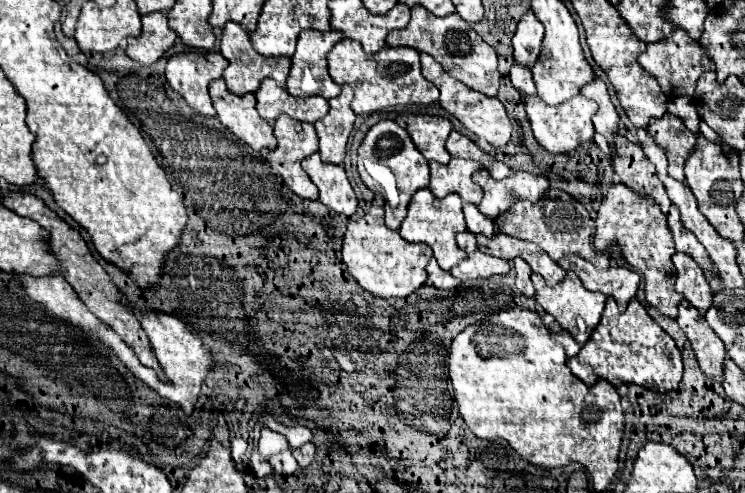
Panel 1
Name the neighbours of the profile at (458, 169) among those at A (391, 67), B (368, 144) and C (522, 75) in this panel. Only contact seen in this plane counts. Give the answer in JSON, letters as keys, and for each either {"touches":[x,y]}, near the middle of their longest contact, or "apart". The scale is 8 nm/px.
{"A":"apart","B":{"touches":[429,173]},"C":"apart"}

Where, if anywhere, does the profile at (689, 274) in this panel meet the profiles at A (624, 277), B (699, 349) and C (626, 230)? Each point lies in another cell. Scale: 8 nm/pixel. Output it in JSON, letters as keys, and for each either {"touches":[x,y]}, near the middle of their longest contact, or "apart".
{"A":"apart","B":{"touches":[693,307]},"C":{"touches":[676,277]}}

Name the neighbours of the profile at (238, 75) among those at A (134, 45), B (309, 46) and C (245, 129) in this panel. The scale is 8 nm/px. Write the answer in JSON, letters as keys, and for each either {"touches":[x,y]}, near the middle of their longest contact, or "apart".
{"A":"apart","B":{"touches":[288,72]},"C":{"touches":[231,91]}}

